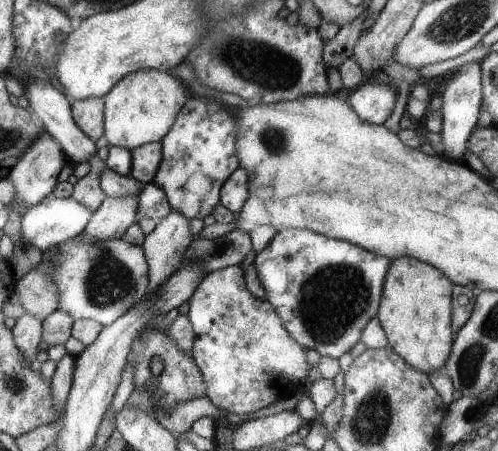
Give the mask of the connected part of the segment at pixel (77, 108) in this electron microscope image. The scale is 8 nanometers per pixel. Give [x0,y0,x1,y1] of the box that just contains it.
[73,98,103,141]

